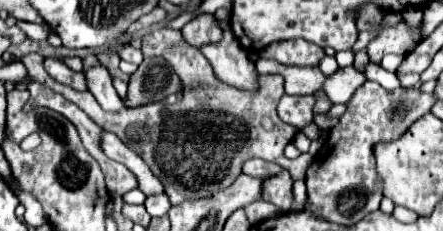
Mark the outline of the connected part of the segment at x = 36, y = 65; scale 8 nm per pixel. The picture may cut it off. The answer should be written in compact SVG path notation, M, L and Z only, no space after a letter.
M161 28L143 34L141 52L145 58L163 56L179 74L185 84L185 92L175 104L149 104L139 108L121 108L117 112L103 110L91 92L77 92L65 84L53 80L43 68L41 54L27 54L21 62L27 68L27 76L33 82L41 82L51 90L63 94L69 102L77 104L97 126L117 134L127 148L137 152L151 172L163 182L169 200L181 204L191 198L207 198L217 190L233 184L241 174L241 166L247 158L267 158L269 162L281 162L283 148L293 140L295 126L277 118L277 102L283 96L281 76L259 76L259 88L249 92L221 82L207 58L185 42L179 30Z

